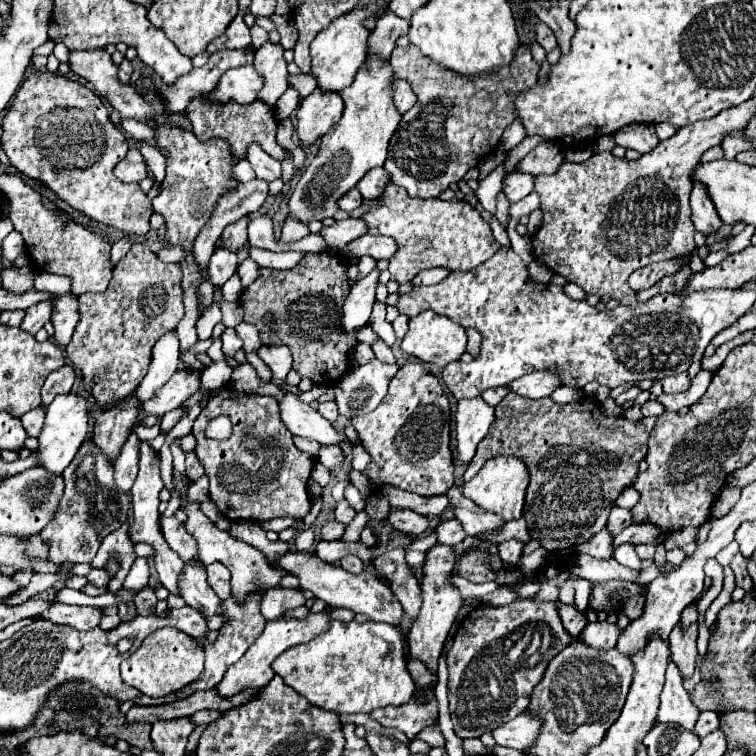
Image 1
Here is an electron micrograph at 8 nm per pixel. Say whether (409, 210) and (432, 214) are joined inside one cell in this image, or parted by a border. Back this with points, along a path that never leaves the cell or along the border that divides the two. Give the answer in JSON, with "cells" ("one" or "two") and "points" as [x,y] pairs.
{"cells":"one","points":[[419,216]]}

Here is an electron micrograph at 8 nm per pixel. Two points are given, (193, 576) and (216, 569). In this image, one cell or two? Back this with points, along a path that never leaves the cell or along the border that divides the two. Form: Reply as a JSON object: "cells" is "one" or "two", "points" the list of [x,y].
{"cells":"two","points":[[204,567],[207,572],[207,581],[210,585],[210,588],[212,588],[212,590],[214,590],[214,592],[216,592],[216,594],[223,601]]}

